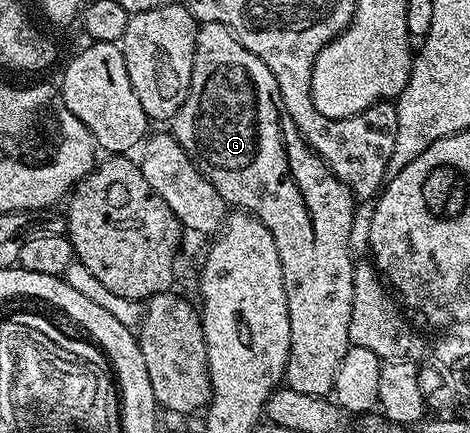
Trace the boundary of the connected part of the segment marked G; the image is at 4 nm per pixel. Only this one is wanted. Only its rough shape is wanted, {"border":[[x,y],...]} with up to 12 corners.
{"border":[[225,26],[195,34],[173,134],[273,234],[286,387],[353,347],[357,198]]}

